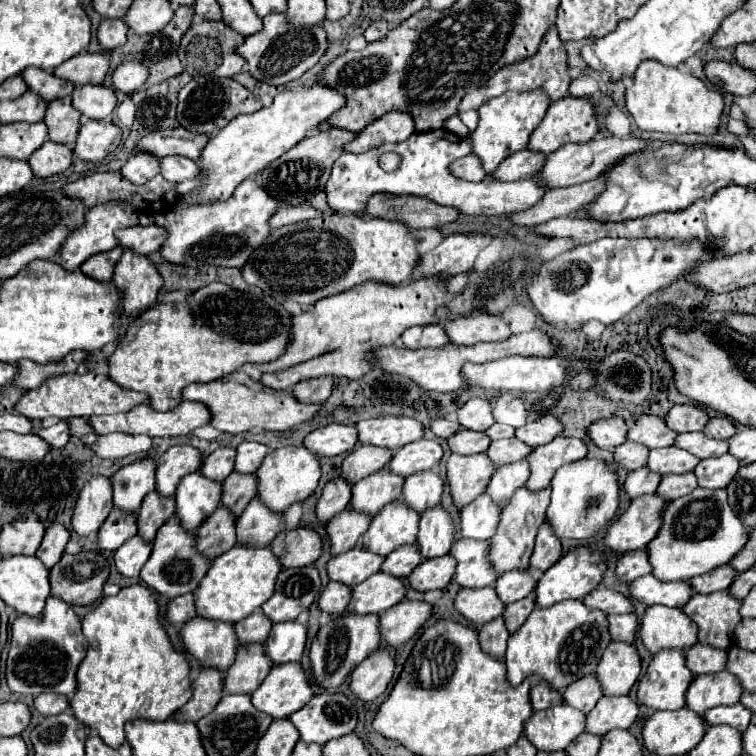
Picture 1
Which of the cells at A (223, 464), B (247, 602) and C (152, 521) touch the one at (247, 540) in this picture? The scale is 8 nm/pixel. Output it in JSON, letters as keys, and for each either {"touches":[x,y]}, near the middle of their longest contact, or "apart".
{"A":"apart","B":{"touches":[251,547]},"C":"apart"}

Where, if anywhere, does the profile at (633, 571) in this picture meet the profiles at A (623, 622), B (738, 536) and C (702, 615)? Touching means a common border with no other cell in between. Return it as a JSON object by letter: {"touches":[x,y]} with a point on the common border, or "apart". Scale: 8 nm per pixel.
{"A":"apart","B":{"touches":[648,560]},"C":"apart"}

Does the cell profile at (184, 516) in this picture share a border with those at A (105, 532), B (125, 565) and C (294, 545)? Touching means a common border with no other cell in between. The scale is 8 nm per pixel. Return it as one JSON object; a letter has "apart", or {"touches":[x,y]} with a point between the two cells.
{"A":"apart","B":"apart","C":"apart"}

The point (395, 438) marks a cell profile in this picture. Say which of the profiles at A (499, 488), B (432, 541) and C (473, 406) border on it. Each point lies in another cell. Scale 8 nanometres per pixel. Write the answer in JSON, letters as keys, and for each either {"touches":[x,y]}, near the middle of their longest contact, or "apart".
{"A":"apart","B":"apart","C":"apart"}

